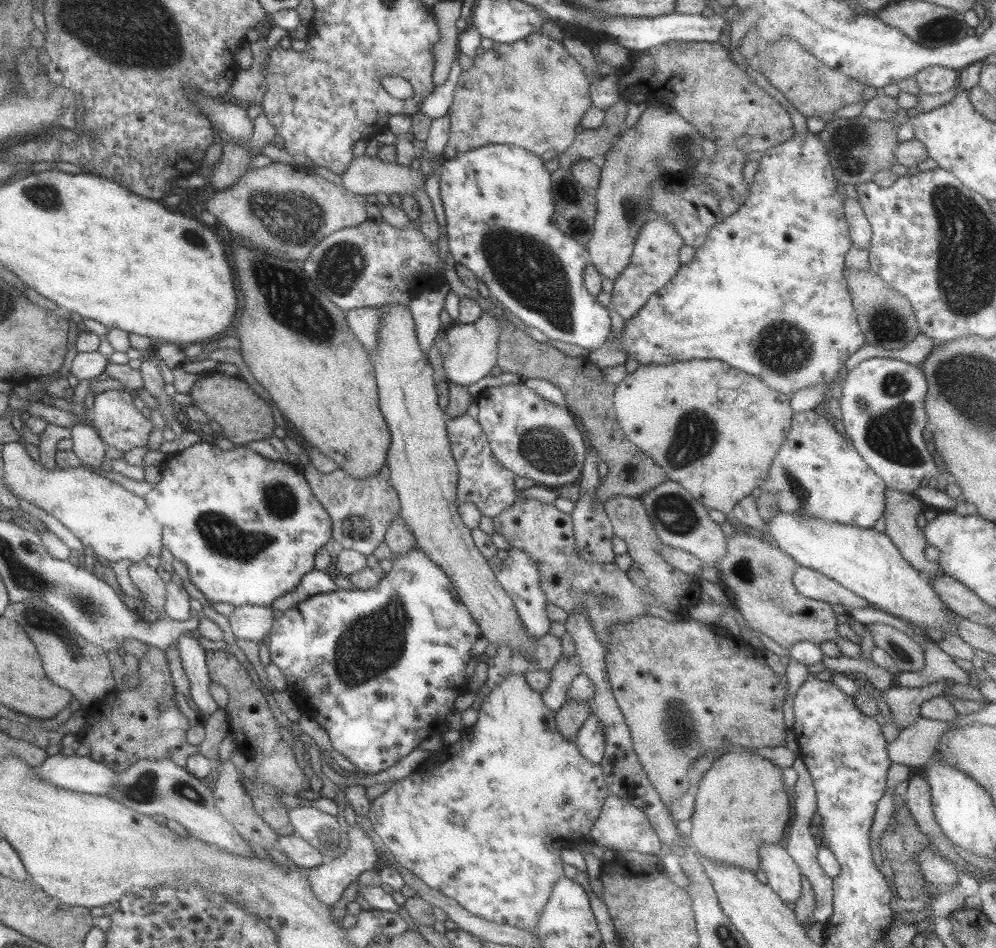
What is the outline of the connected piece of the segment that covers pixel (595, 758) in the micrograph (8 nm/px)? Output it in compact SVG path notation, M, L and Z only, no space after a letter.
M589 715L574 740L579 755L593 764L600 764L604 754L605 738L599 722L594 715Z

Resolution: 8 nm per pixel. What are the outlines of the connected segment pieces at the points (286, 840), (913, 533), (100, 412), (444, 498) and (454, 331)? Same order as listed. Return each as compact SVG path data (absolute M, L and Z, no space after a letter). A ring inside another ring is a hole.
M295 834L278 835L274 844L291 862L305 870L326 861L325 854Z
M885 488L884 533L897 547L901 556L925 576L944 574L935 561L927 561L923 550L928 546L926 538L915 521L921 512L921 503L914 494L905 494L892 488Z
M121 388L98 392L93 400L91 419L99 432L99 438L105 446L115 448L122 453L131 450L131 448L137 448L137 446L144 446L152 427L151 421L143 417L141 411L133 405L133 396Z
M399 304L377 308L383 311L372 361L379 411L391 435L385 462L389 469L389 484L398 496L400 508L397 513L411 530L417 548L447 574L459 600L477 622L481 638L495 645L517 649L525 655L527 662L534 664L537 640L533 640L527 634L527 628L523 628L511 598L495 580L487 559L472 540L470 529L459 518L456 496L458 468L445 431L449 417L437 405L433 368L419 349L411 311L408 305Z
M486 305L477 320L467 324L454 323L445 329L444 340L450 347L447 357L442 360L446 381L467 386L488 376L490 368L496 366L496 344L500 334L498 316L499 314L491 310L491 305Z

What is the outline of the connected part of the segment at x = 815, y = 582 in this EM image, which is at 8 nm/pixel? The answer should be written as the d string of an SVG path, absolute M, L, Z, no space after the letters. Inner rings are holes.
M798 565L797 569L793 571L791 580L793 580L795 590L805 598L823 601L830 605L841 604L847 608L847 611L853 608L879 609L877 606L869 604L867 600L859 598L857 594L853 594L851 590L843 588L835 580L831 580L811 568Z

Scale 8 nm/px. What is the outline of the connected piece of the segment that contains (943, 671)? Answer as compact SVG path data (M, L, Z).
M922 633L919 638L919 646L923 649L923 668L913 674L896 675L895 686L918 688L945 678L965 685L971 683L969 674L955 665L951 656Z

